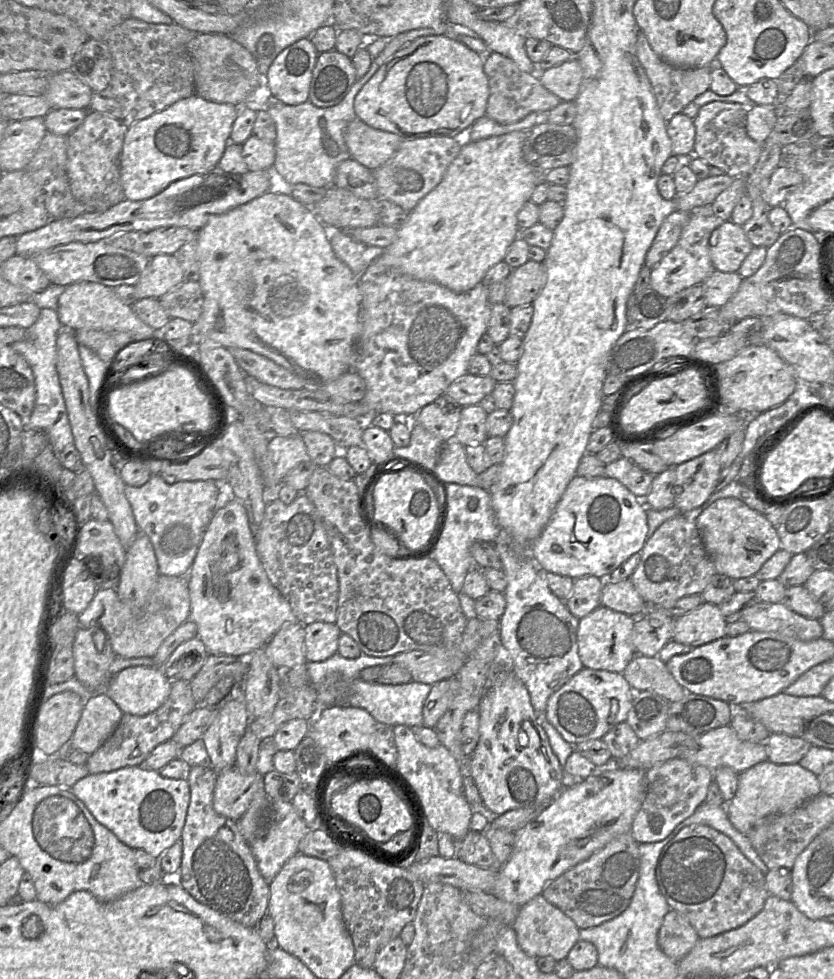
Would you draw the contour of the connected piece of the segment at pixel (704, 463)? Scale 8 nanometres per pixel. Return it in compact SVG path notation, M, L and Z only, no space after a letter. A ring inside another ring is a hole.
M717 448L675 468L674 507L682 513L702 506L715 493L722 471Z

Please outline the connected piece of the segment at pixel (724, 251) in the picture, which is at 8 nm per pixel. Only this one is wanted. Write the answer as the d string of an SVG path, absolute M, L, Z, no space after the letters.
M724 221L710 236L709 253L715 270L737 272L753 247L742 226Z

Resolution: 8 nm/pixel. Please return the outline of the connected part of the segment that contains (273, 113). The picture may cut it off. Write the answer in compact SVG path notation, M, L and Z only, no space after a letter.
M447 21L439 24L436 27L414 29L407 32L400 33L393 38L386 38L387 43L384 50L375 58L373 58L371 66L368 72L361 78L357 79L352 85L351 89L343 100L335 106L320 108L307 101L299 105L285 105L281 102L277 102L270 98L264 98L266 104L260 106L260 108L265 108L270 117L273 119L276 125L277 136L274 142L275 145L275 162L272 169L281 175L283 179L291 184L307 184L316 188L324 187L327 188L331 186L334 182L336 168L339 163L344 160L350 159L350 153L345 141L345 130L350 122L352 122L357 116L354 111L354 99L356 95L360 92L362 87L367 83L367 81L376 73L380 66L384 65L387 60L393 56L396 52L402 49L407 44L411 43L415 39L422 36L434 36L434 35L444 35L458 34L451 29L452 23Z

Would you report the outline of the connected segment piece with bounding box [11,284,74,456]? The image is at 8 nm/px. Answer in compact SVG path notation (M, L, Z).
M50 284L44 291L32 296L32 301L41 309L37 321L26 329L24 340L11 345L12 349L23 356L33 371L36 400L32 414L25 420L26 428L46 434L57 456L68 445L74 445L74 438L66 410L62 388L59 381L57 365L57 336L61 330L61 322L57 311L60 295L67 286Z

